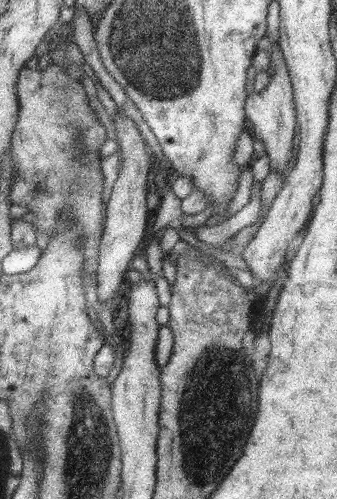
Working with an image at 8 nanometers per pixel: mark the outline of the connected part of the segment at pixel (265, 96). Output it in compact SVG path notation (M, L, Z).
M271 45L269 49L271 51L269 84L261 93L252 91L246 95L244 108L251 134L255 136L255 139L261 140L265 144L265 154L269 156L269 168L271 171L281 171L283 179L286 179L289 172L289 159L292 156L295 129L297 129L295 101L282 49L277 45Z

